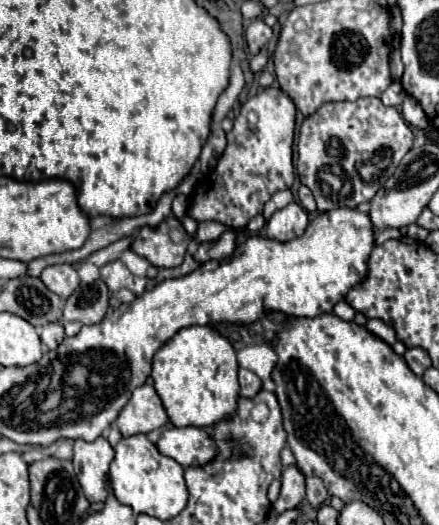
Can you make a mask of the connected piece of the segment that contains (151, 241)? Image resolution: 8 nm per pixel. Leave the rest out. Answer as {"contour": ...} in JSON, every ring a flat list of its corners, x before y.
{"contour":[[173,215,163,219,157,227,145,225,133,237,131,251,135,251,137,255,145,257,155,267,177,267,177,265,181,265,181,261,183,261,183,257,187,253,187,245,189,245,191,239,187,237,179,245,171,243,171,239,169,239,169,229,171,227,179,227,181,229,183,225]]}

